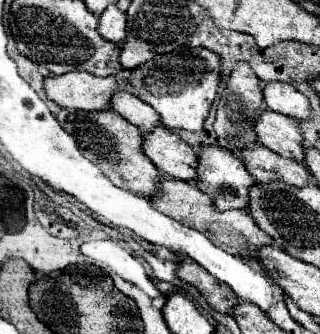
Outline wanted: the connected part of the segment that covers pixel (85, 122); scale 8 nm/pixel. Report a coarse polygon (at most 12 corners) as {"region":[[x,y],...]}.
{"region":[[114,110],[72,112],[64,128],[120,188],[150,198],[158,168]]}

